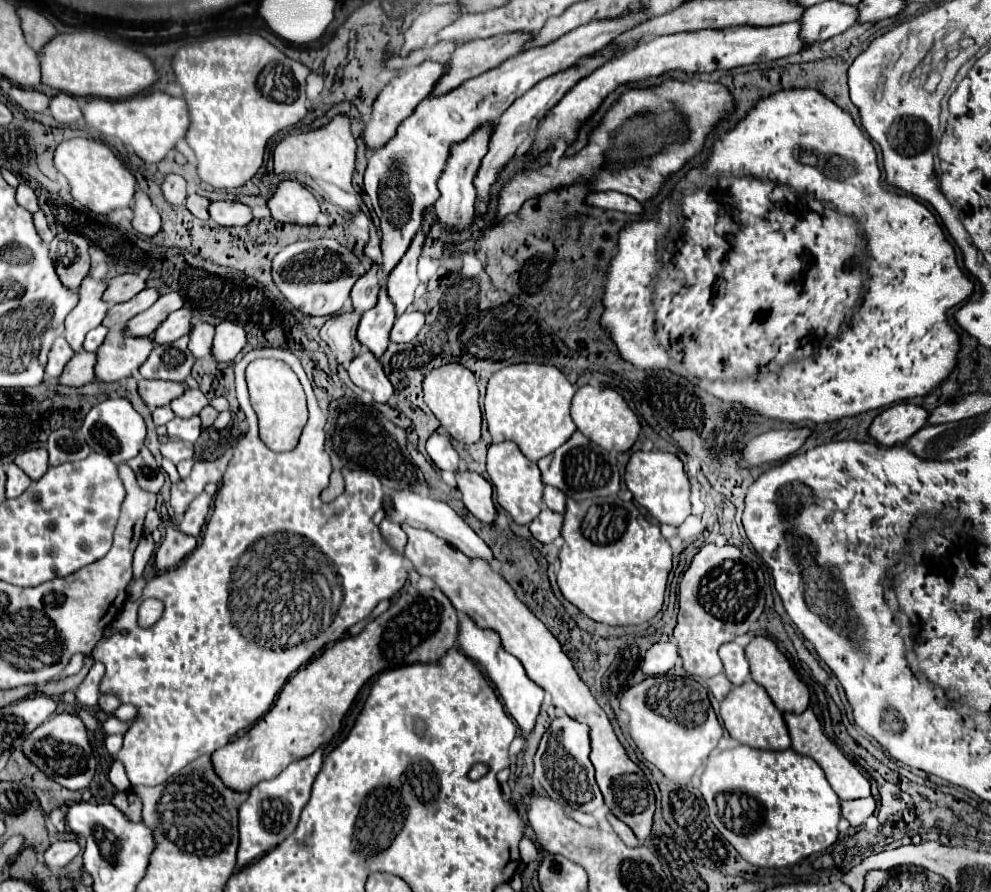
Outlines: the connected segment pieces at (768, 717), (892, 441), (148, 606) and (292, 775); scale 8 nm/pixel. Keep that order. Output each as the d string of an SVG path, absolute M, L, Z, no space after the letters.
M747 678L745 684L735 686L725 696L725 700L721 702L721 718L723 718L723 724L725 724L727 732L731 734L731 738L735 738L739 744L774 751L786 750L791 746L791 738L789 738L781 712L775 708L775 704L767 696L767 692L751 678Z
M893 404L875 416L869 434L881 446L895 446L917 434L927 418L929 412L917 404Z
M143 600L139 606L139 626L153 626L163 614L163 604L155 600Z
M319 748L307 758L301 758L287 766L277 778L259 782L249 798L239 808L239 850L237 850L237 868L245 868L251 862L259 860L265 852L281 844L297 826L299 814L311 796L311 786L315 776L321 770L323 750Z

